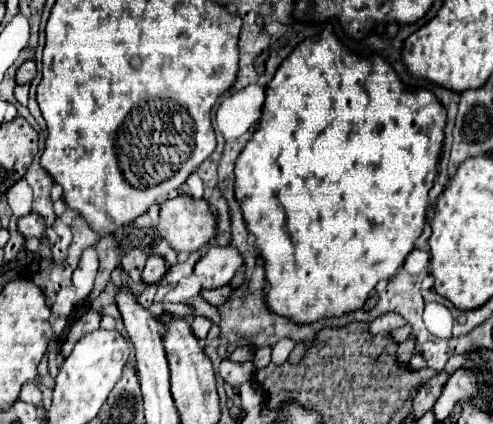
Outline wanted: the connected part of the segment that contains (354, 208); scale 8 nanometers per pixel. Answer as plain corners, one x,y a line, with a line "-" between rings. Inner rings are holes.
331,25
325,27
319,38
308,38
294,48
294,52
280,64
272,82
266,88
266,102
262,108
262,118
252,140
240,152
234,166
234,196
240,202
240,210
246,222
246,230
256,238
256,248
264,258
266,270
266,306
270,312
290,318
294,324
312,324
322,318
338,318
348,312
360,310
374,286
380,280
390,280
398,268
404,264
406,256
412,252
414,242
424,230
428,192
436,178
438,154
444,140
446,108
428,90
408,92
404,84
392,70
392,66
380,62
378,58
358,58
352,56
336,38

